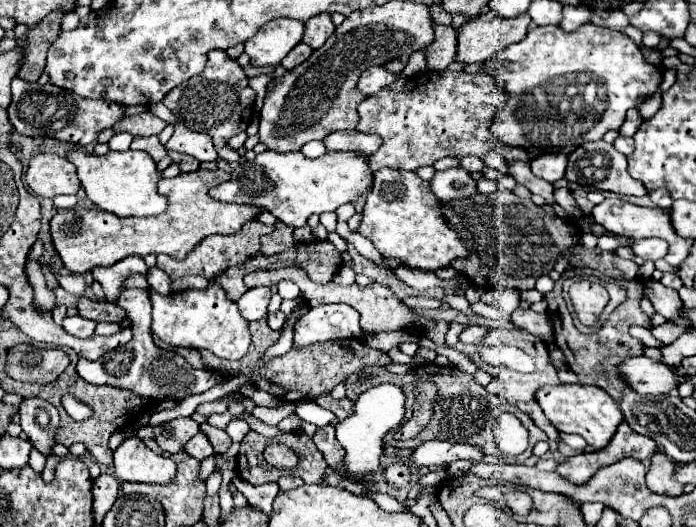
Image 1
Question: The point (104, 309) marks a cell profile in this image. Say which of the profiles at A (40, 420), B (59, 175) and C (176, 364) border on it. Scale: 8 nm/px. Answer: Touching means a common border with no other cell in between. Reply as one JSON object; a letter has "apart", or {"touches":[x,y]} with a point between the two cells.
{"A":"apart","B":"apart","C":{"touches":[121,308]}}

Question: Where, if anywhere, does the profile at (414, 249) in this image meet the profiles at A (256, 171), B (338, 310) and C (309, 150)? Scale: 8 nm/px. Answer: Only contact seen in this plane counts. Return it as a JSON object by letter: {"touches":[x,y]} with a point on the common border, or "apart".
{"A":{"touches":[372,183]},"B":"apart","C":"apart"}

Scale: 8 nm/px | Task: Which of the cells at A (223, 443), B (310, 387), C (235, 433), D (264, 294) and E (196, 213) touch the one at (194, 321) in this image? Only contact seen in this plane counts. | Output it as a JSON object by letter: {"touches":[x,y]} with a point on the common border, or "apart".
{"A":"apart","B":{"touches":[229,358]},"C":"apart","D":{"touches":[240,313]},"E":"apart"}

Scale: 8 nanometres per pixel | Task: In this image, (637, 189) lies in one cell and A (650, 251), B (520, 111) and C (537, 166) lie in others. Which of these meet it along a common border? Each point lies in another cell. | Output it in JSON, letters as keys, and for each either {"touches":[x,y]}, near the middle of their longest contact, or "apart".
{"A":"apart","B":{"touches":[583,144]},"C":{"touches":[566,165]}}

